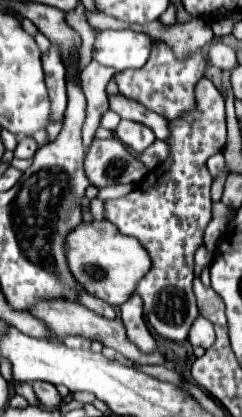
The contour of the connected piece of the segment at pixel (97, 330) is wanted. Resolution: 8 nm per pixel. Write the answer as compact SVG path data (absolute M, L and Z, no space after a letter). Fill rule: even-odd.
M55 300L55 304L39 304L39 308L35 308L35 312L31 312L31 314L33 314L35 318L43 320L43 322L53 330L55 338L65 338L67 334L83 334L83 336L87 336L89 340L99 340L101 344L115 348L117 352L121 352L123 356L127 356L127 358L131 358L131 360L135 360L135 362L139 362L139 364L167 364L167 362L169 362L169 354L167 354L165 350L161 350L161 348L155 348L153 352L147 352L147 354L141 352L141 350L127 338L125 326L123 326L123 322L121 322L119 318L113 318L113 320L103 318L103 316L91 312L89 308L81 306L81 304L67 304L65 300L59 300L59 302Z

